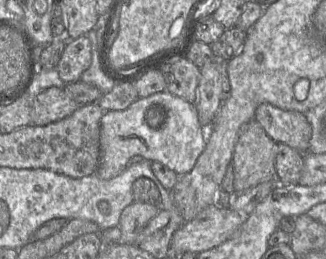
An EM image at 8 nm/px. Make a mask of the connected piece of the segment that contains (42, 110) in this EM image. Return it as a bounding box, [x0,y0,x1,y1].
[30,87,79,125]

